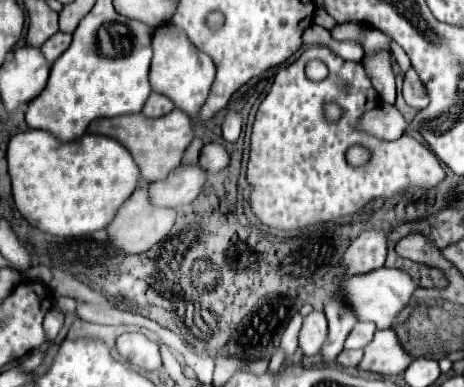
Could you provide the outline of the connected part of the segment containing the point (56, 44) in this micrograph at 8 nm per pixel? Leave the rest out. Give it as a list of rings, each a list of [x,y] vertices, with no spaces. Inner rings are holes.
[[[58,31],[56,37],[50,37],[50,39],[40,47],[40,51],[44,53],[48,65],[52,65],[52,63],[70,47],[70,41],[72,41],[72,35]]]

